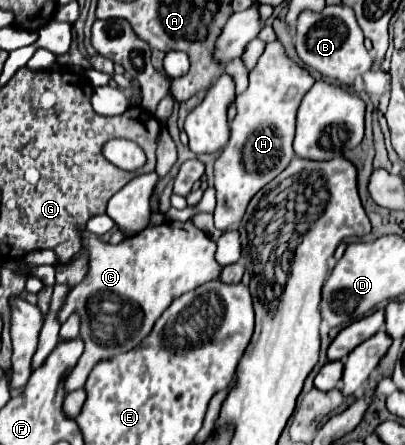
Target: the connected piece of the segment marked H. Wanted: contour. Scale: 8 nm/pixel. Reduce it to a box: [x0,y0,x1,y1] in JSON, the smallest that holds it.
[215,40,313,230]

